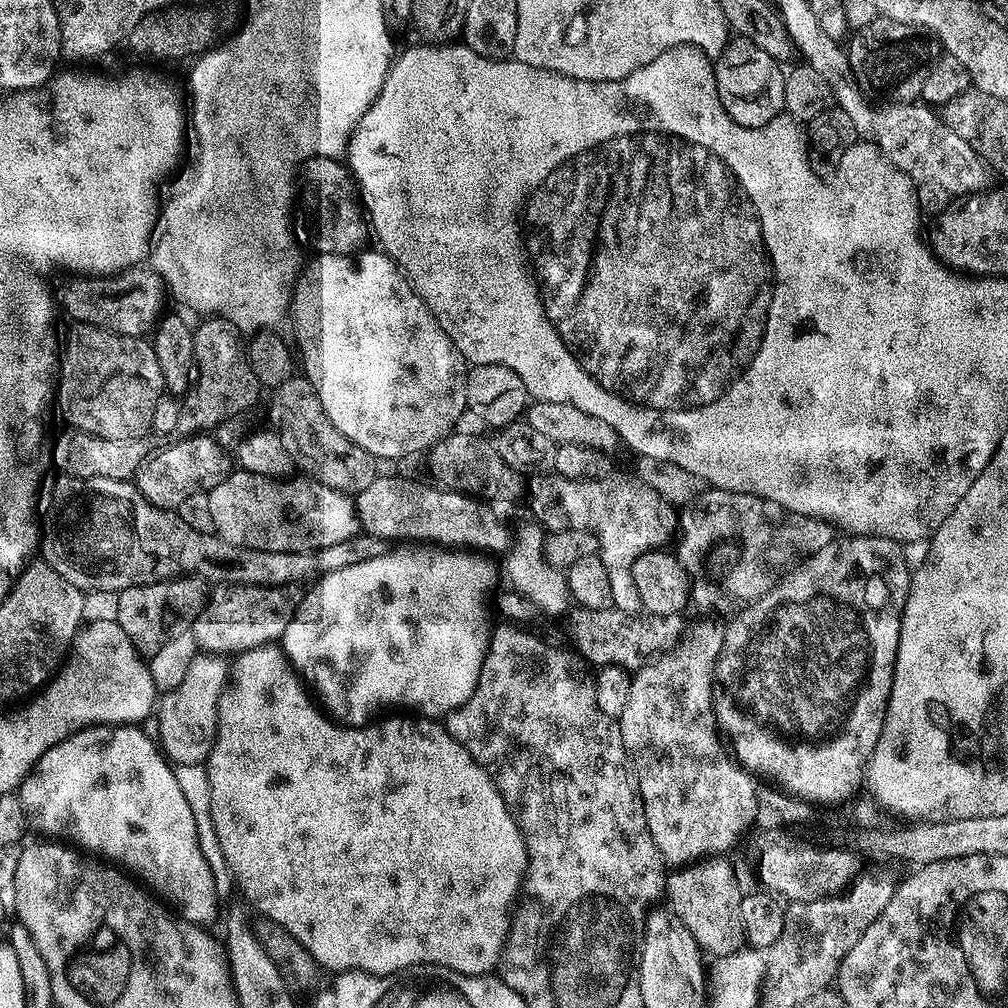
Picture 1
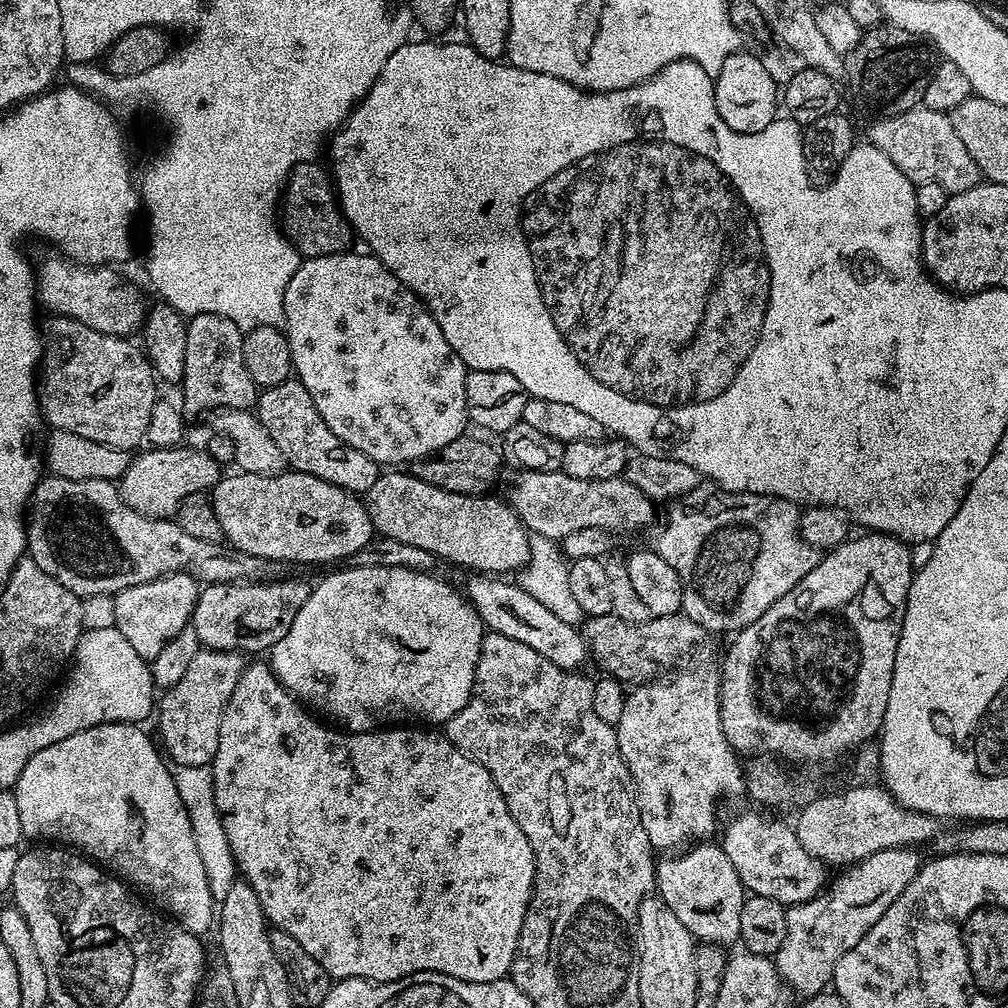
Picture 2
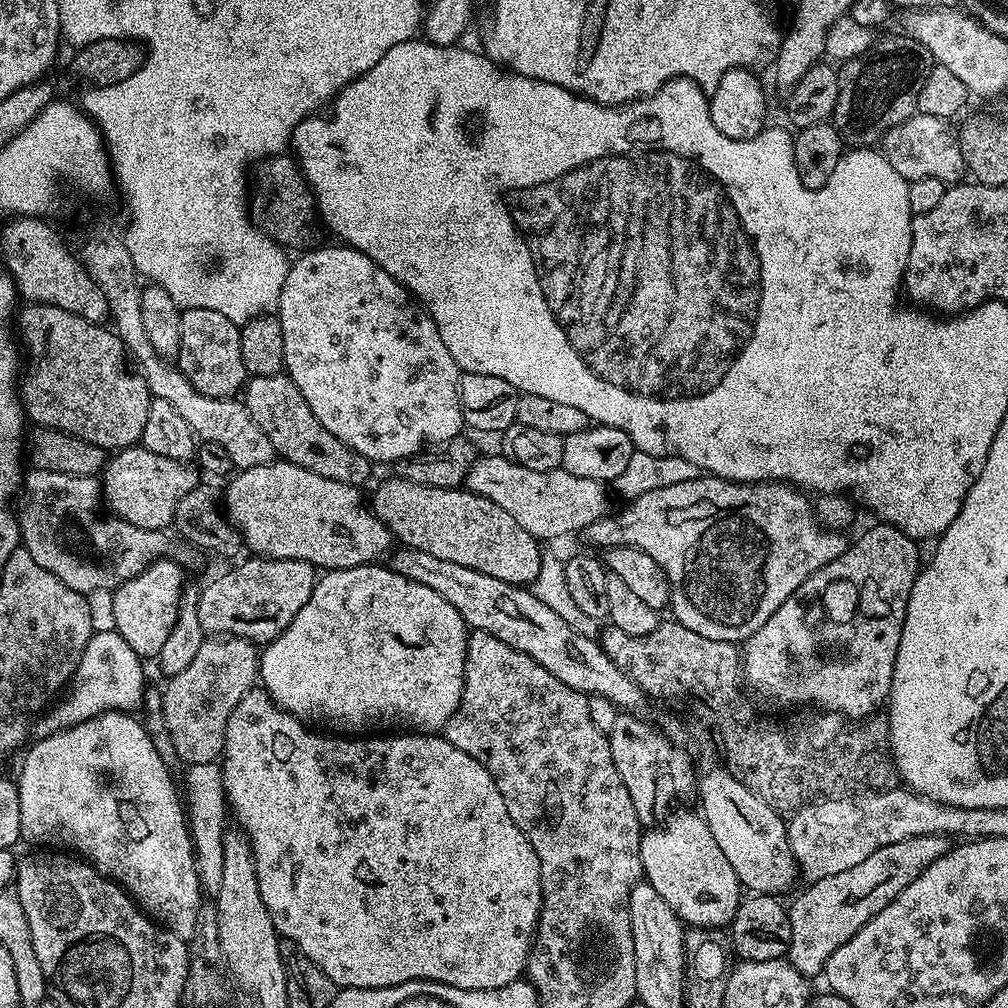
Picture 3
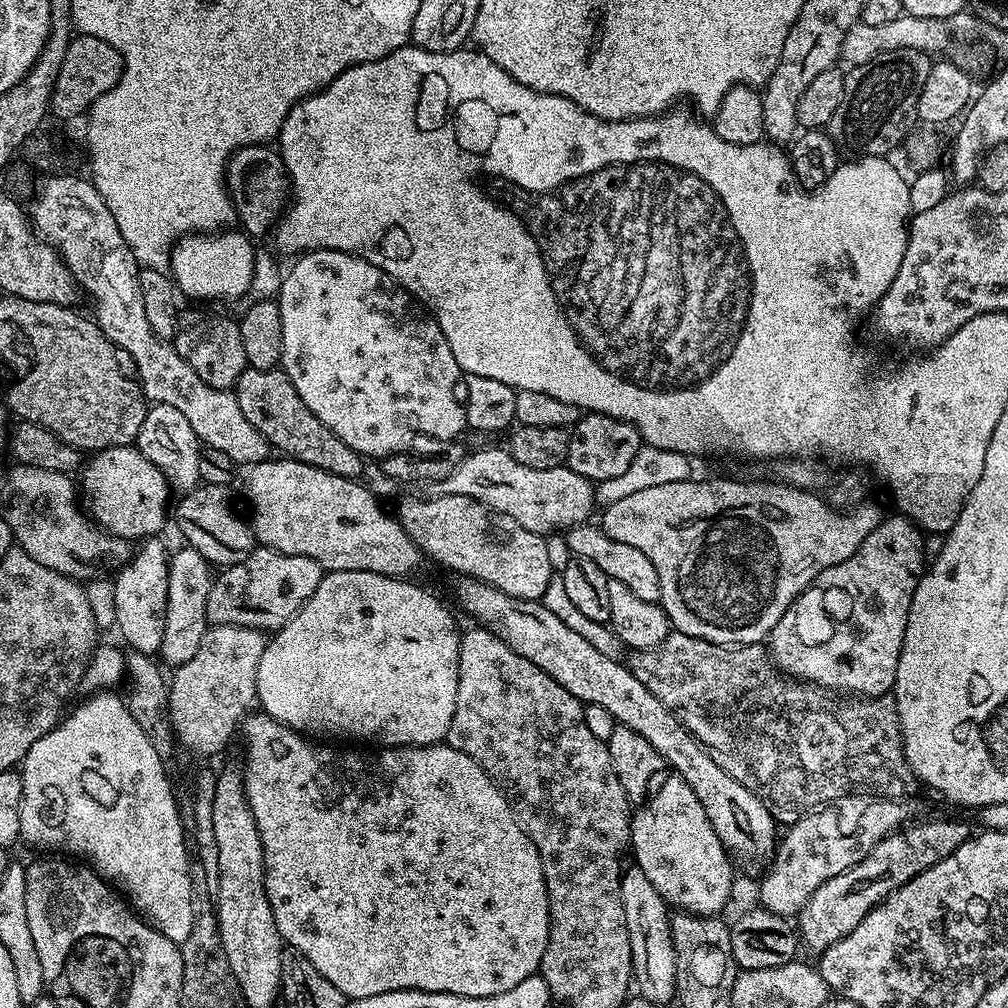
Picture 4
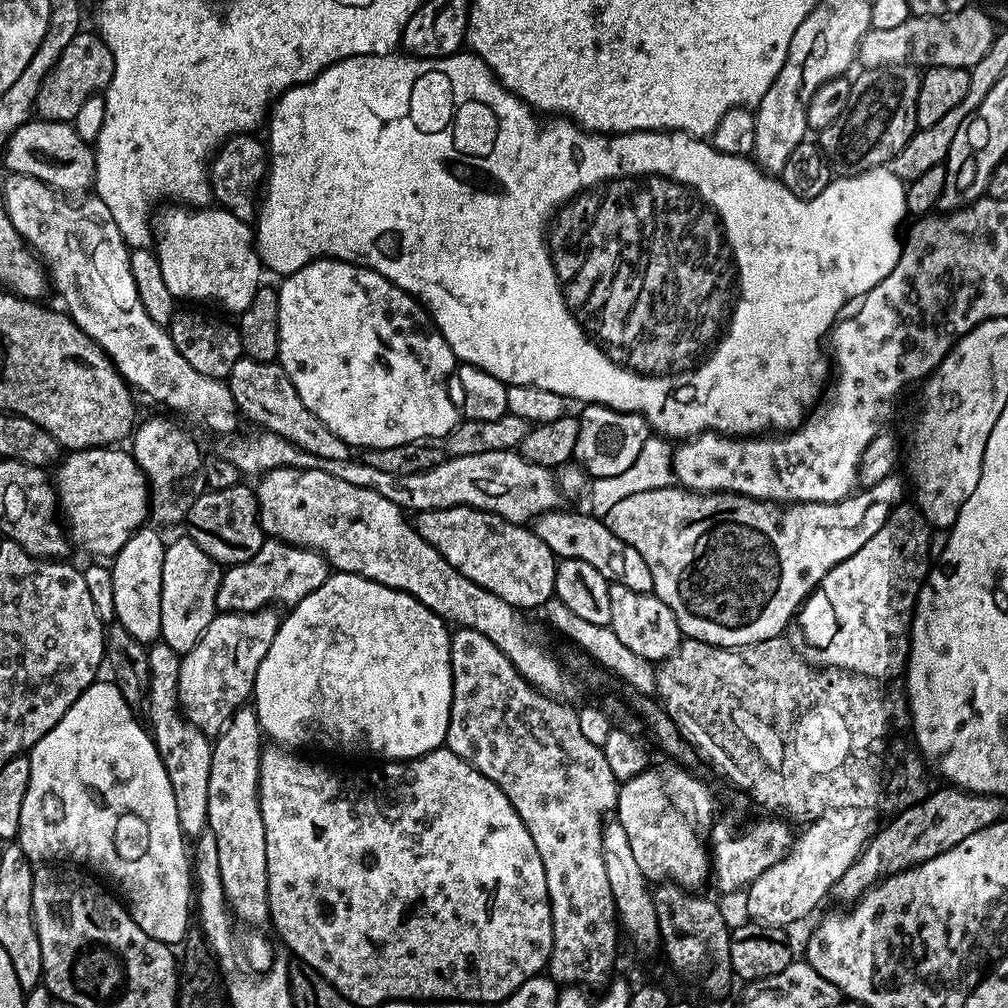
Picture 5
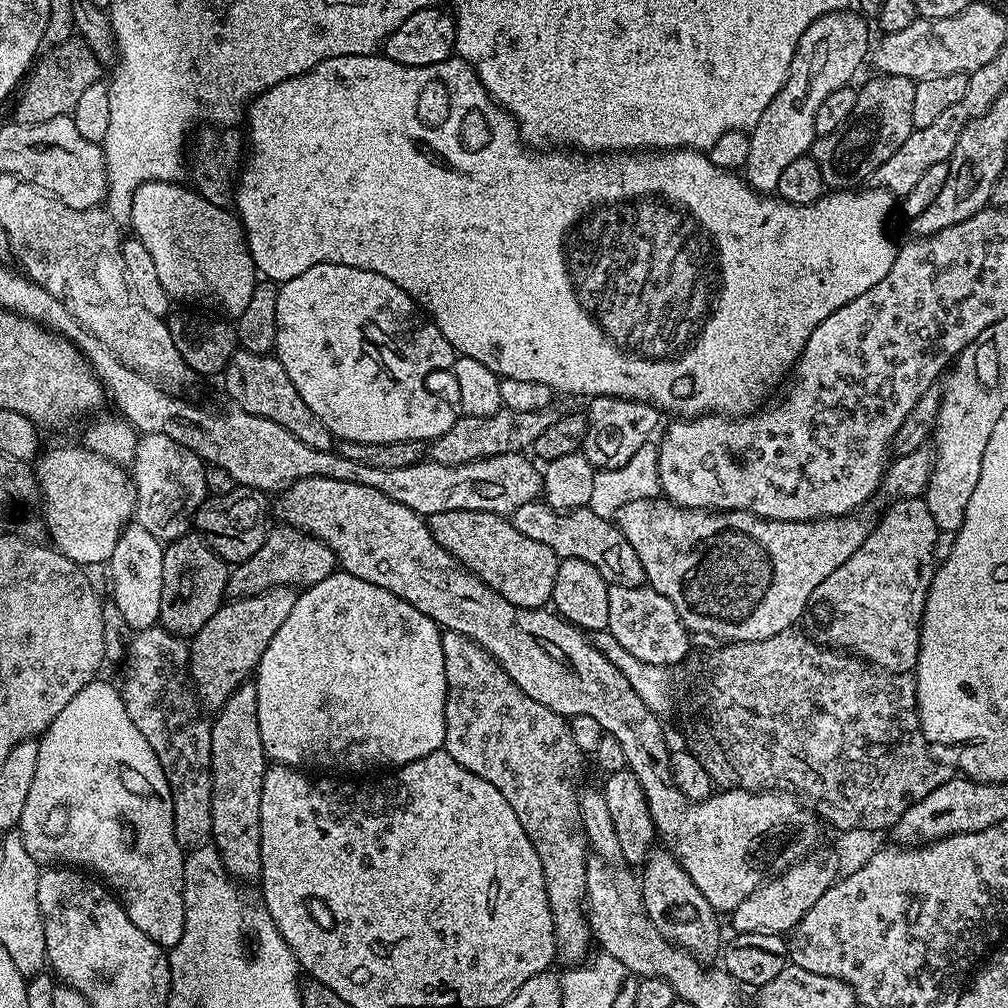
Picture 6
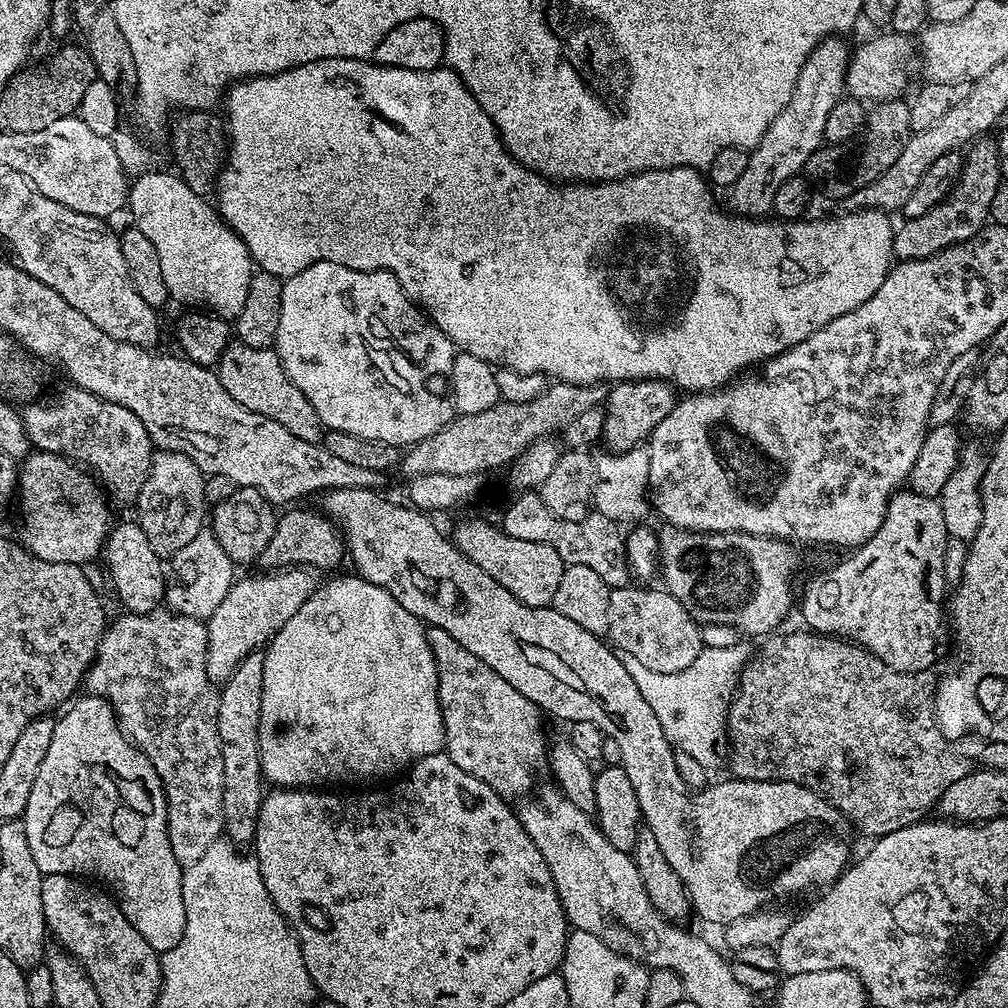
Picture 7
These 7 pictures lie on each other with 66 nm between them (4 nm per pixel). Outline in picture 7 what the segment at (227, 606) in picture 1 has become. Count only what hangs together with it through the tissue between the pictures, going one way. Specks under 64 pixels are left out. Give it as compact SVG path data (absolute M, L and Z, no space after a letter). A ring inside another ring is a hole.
M292 506L277 515L274 538L266 542L266 550L258 561L261 569L311 568L323 573L338 567L343 560L345 563L346 545L340 529L319 511L311 512L308 508L300 507L304 506Z

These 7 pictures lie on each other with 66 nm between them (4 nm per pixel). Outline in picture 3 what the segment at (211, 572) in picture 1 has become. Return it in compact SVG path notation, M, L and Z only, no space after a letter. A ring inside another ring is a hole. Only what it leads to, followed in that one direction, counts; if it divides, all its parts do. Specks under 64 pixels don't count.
M41 468L25 471L14 497L14 511L16 524L20 527L20 543L28 551L30 558L34 558L34 562L38 562L42 570L50 570L50 574L54 574L58 582L66 582L66 586L70 586L70 590L75 592L87 594L94 590L115 590L119 584L142 574L142 570L146 570L154 561L161 558L171 557L188 570L202 559L197 549L183 543L175 544L167 536L167 531L146 530L102 510L102 484L94 476L54 474L54 470Z

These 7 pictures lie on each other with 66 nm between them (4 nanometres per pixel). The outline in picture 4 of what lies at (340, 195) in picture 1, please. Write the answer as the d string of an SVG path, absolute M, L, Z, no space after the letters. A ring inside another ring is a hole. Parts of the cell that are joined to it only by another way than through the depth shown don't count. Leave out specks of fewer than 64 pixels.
M263 144L238 149L224 168L224 183L228 185L228 197L232 200L239 227L252 238L264 236L267 232L269 235L290 196L290 185L279 151Z

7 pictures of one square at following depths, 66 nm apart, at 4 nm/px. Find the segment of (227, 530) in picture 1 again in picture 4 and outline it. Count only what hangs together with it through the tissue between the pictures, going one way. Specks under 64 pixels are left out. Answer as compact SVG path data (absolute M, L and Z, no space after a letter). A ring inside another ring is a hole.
M269 458L260 464L251 465L247 469L248 472L248 504L252 507L252 516L250 515L250 523L252 532L257 541L265 548L273 548L282 554L302 554L306 558L314 558L328 572L373 572L374 574L382 574L383 576L398 576L401 578L411 577L412 571L419 566L422 561L422 553L420 547L410 538L410 534L406 534L406 530L402 530L400 521L395 515L384 513L381 501L368 488L367 483L361 482L359 479L351 480L350 478L342 478L338 474L330 474L326 470L318 470L314 466L306 466L306 462L298 462L287 458Z

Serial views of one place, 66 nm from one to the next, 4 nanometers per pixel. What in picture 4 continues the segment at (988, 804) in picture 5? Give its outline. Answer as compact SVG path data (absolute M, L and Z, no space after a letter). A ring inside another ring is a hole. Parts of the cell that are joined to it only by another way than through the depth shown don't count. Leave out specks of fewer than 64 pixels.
M948 816L918 820L882 838L862 862L850 866L850 870L842 870L842 874L834 874L830 882L822 882L822 886L810 894L810 902L802 906L798 917L798 936L803 947L805 944L813 954L826 951L834 942L850 934L850 930L854 930L854 926L858 926L858 922L862 922L862 918L891 892L906 886L906 882L922 874L922 870L930 870L930 866L942 862L942 858L950 858L970 835L964 820L951 820Z

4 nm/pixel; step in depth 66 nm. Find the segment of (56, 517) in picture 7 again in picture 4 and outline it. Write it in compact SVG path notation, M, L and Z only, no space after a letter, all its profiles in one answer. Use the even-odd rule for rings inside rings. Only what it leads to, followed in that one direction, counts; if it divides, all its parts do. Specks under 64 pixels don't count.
M123 444L91 453L79 473L78 488L91 519L112 536L123 536L129 542L160 534L164 515L170 512L168 480L135 446Z

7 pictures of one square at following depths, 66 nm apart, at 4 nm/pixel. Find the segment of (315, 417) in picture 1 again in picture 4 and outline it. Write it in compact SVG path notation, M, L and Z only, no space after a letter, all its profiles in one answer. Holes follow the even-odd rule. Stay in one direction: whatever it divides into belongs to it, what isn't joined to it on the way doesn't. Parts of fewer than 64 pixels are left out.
M279 367L272 369L245 368L238 378L234 389L238 398L238 406L242 406L242 414L246 414L250 426L258 430L268 439L269 445L276 448L277 453L287 459L306 462L306 466L314 466L318 470L326 470L330 474L338 474L342 478L351 480L363 477L365 457L356 452L338 434L334 434L298 398L298 390L294 390L294 382L290 382L288 375Z

